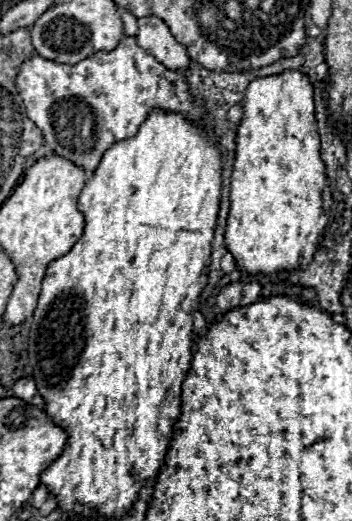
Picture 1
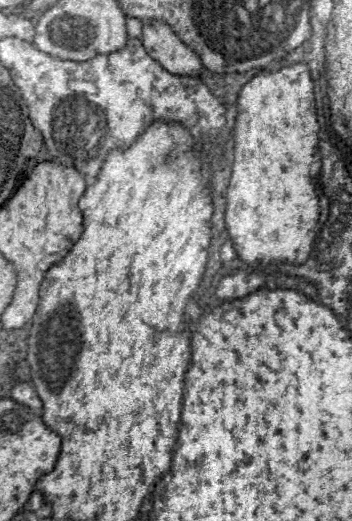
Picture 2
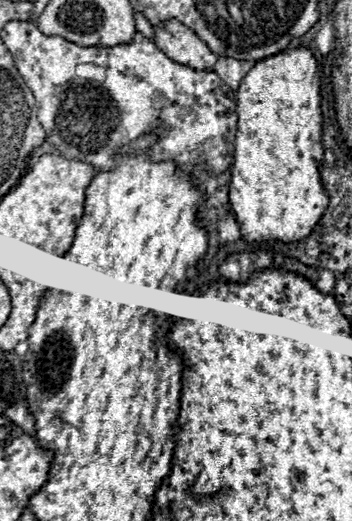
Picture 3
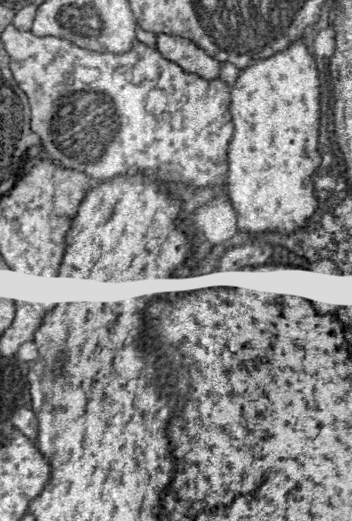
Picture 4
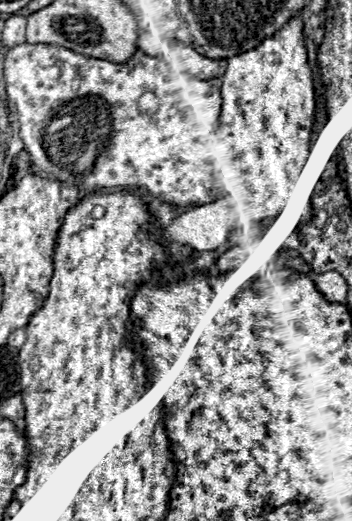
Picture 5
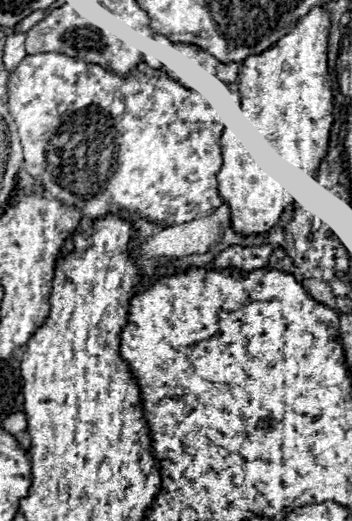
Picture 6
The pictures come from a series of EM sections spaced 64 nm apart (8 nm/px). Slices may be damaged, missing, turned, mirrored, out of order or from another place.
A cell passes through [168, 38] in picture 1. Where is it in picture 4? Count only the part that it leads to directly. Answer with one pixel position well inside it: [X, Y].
[174, 48]

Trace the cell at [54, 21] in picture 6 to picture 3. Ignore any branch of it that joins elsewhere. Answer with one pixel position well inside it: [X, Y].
[93, 13]

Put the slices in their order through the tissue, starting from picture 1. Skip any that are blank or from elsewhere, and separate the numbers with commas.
1, 2, 3, 4, 5, 6

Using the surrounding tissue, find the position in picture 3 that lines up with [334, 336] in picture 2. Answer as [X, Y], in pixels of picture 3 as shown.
[336, 329]

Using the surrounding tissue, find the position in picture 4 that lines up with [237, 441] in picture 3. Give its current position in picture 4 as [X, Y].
[239, 444]

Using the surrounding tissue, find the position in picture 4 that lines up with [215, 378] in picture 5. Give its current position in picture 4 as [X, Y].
[212, 378]

